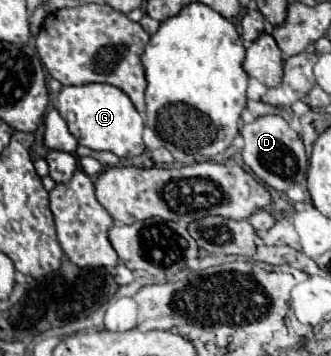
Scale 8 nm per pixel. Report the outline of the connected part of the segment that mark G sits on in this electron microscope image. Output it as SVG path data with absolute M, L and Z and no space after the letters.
M85 84L63 86L57 98L57 110L67 122L69 132L79 144L91 150L109 150L119 158L133 158L145 152L143 144L143 120L129 96L109 84Z

